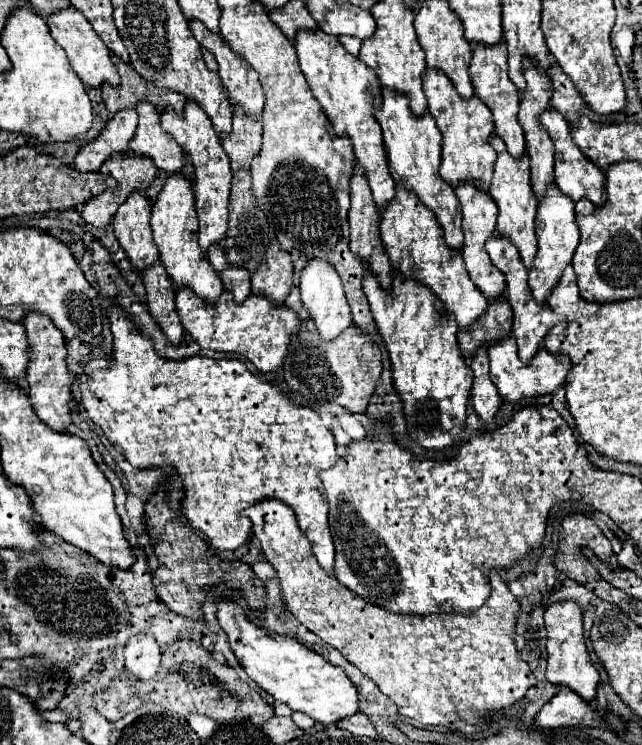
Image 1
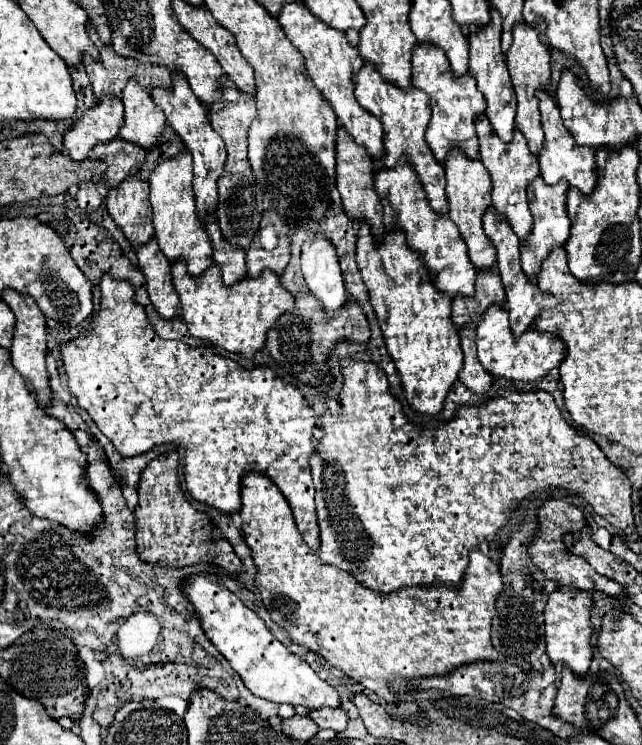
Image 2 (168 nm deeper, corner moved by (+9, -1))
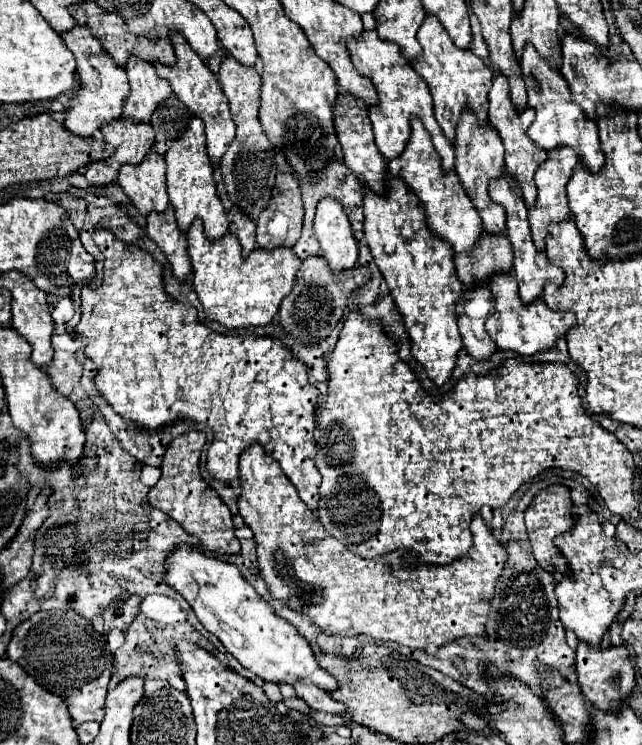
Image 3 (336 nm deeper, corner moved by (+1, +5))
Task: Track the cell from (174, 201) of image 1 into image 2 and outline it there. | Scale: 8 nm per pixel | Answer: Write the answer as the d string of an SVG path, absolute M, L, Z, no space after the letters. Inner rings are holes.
M183 151L173 159L167 159L155 167L149 179L151 185L149 201L153 207L155 241L159 243L163 255L169 259L169 263L185 261L187 273L191 277L201 277L213 261L211 261L211 243L207 241L203 223L195 215L195 197L193 197L191 181L193 181L193 161L191 155Z

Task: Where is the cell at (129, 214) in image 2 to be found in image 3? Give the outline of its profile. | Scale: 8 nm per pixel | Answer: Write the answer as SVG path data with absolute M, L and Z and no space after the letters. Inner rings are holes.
M151 149L141 165L123 165L119 169L117 183L139 211L165 211L169 205L165 171L165 157Z

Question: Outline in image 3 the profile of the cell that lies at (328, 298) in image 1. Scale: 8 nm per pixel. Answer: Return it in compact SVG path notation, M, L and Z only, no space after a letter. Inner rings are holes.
M325 197L317 203L315 233L331 269L339 273L357 265L359 245L353 237L351 221L337 199Z

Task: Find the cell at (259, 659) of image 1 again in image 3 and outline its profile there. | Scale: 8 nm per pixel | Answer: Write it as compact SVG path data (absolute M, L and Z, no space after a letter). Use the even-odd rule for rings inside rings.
M181 543L167 557L165 583L185 597L201 625L217 635L227 653L231 653L245 669L271 683L293 685L297 681L313 681L327 693L337 687L337 679L317 663L307 639L259 597L235 565L209 557L195 545Z

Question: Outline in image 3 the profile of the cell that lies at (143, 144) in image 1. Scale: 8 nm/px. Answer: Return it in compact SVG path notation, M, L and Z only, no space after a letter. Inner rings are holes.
M135 55L129 57L125 71L131 91L129 97L123 101L123 115L133 121L149 121L155 107L173 91L167 79L161 79L155 73L153 63L143 61Z

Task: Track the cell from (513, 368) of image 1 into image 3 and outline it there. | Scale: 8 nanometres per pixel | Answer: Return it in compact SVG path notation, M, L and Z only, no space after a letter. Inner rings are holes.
M497 273L489 283L495 295L495 313L487 319L485 327L495 345L503 351L515 351L519 355L535 355L541 349L551 349L557 343L557 335L565 335L575 323L573 311L553 311L545 305L543 299L535 299L535 303L521 303L517 291L517 279L513 273Z

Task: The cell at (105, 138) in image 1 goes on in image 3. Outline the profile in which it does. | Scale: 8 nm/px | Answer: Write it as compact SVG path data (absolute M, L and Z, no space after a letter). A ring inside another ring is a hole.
M75 23L75 27L61 35L65 45L73 51L77 59L77 75L79 75L79 91L69 103L69 109L65 113L63 125L81 137L91 137L95 129L99 129L103 123L111 123L123 115L123 99L129 95L129 83L125 69L119 67L107 51L103 51L101 41L95 37L95 33L81 23Z

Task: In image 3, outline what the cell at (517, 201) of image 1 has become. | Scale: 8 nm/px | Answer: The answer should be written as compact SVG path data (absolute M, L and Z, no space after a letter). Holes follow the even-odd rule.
M495 73L493 87L489 91L489 119L491 119L493 127L499 131L499 137L503 139L503 145L505 145L505 171L519 181L527 207L533 207L533 203L537 199L537 187L535 187L533 175L535 175L537 167L545 161L547 153L541 147L537 147L535 143L531 143L531 139L527 139L527 127L533 121L533 109L531 107L525 107L523 111L515 109L515 105L511 103L511 97L509 97L509 83L507 83L505 75L499 75L499 73Z

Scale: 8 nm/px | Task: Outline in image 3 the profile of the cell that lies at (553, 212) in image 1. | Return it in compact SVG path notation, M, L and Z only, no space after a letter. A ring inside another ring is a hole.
M559 147L555 151L547 153L545 163L535 173L535 183L537 183L537 189L539 189L539 197L537 197L537 203L529 209L529 227L531 227L531 233L533 233L533 241L539 249L545 249L545 239L547 239L549 225L559 223L563 219L569 219L569 215L571 215L565 187L569 183L569 177L573 173L577 161L579 161L579 157L575 155L575 151L571 151L571 147Z

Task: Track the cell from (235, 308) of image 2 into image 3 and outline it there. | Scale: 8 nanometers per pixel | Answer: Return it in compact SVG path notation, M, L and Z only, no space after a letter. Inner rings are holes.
M195 219L187 231L189 257L193 265L193 287L199 301L205 307L205 315L225 327L267 325L277 315L281 301L291 293L295 285L295 273L301 267L301 259L293 249L253 249L243 257L239 239L233 233L225 233L221 239L207 239L203 233L203 221Z

